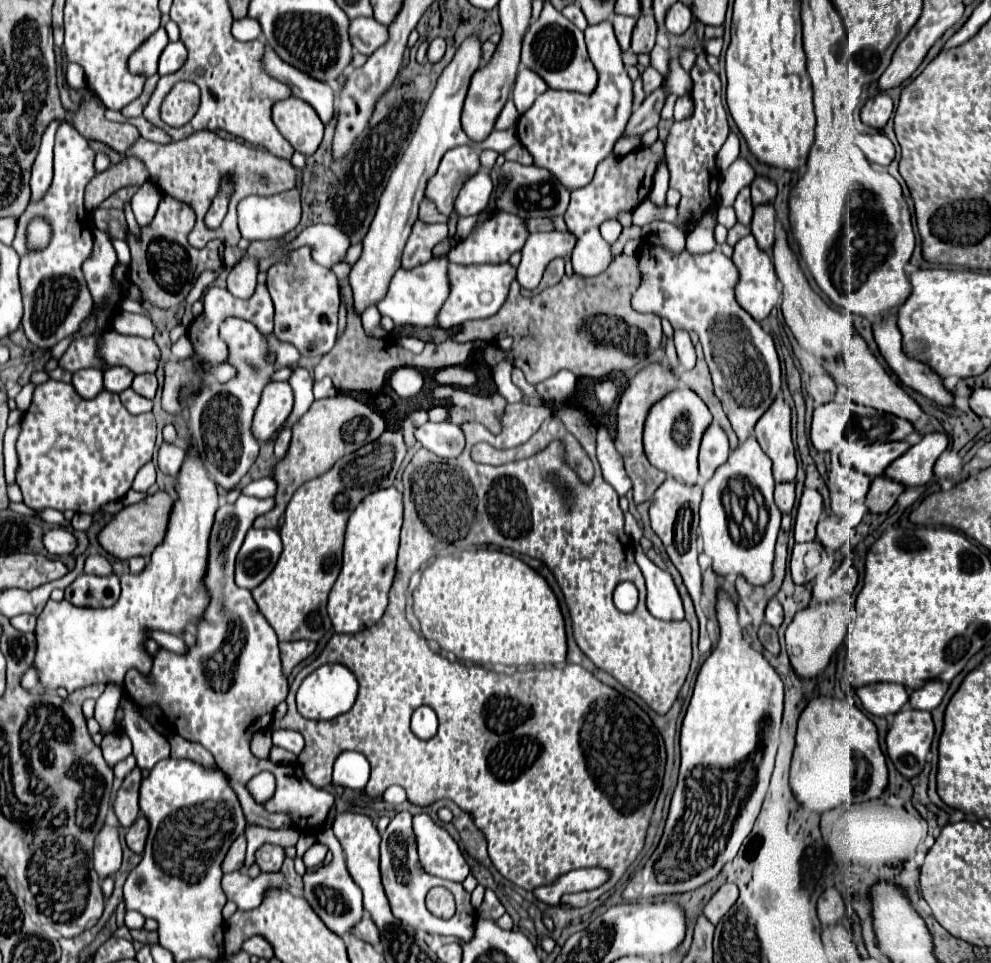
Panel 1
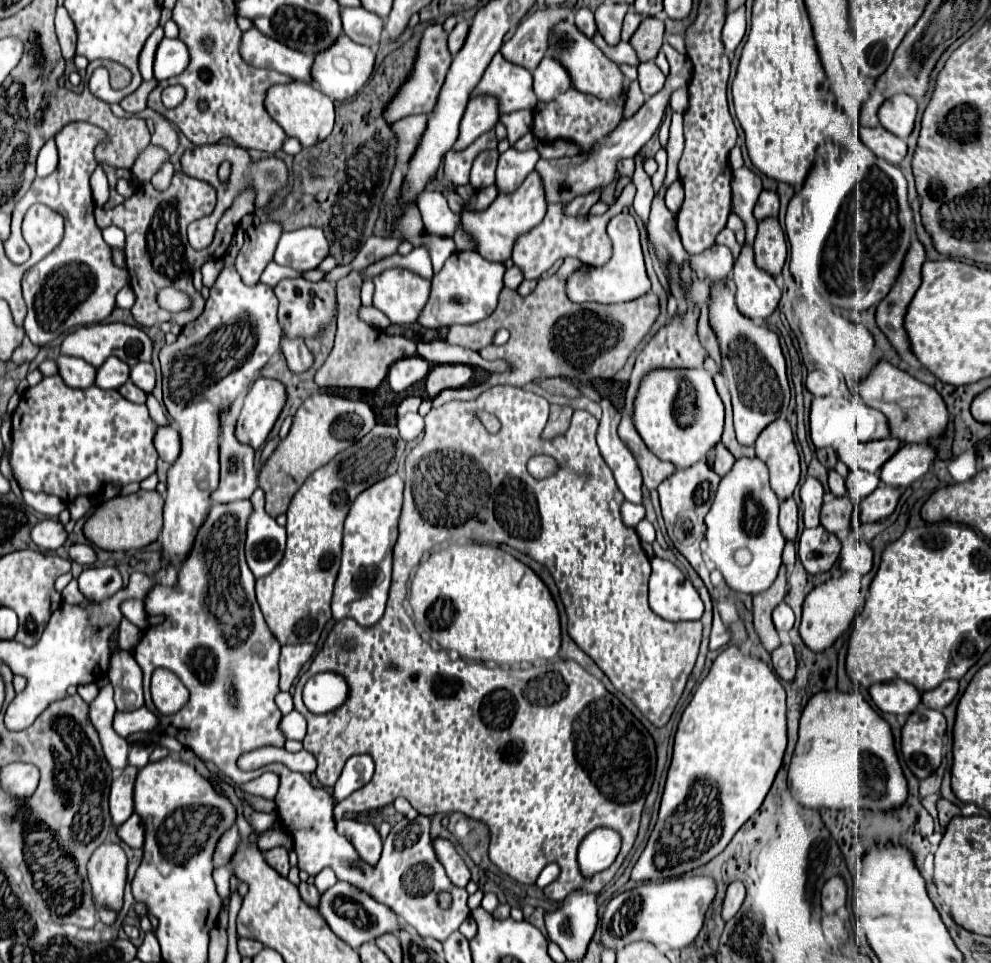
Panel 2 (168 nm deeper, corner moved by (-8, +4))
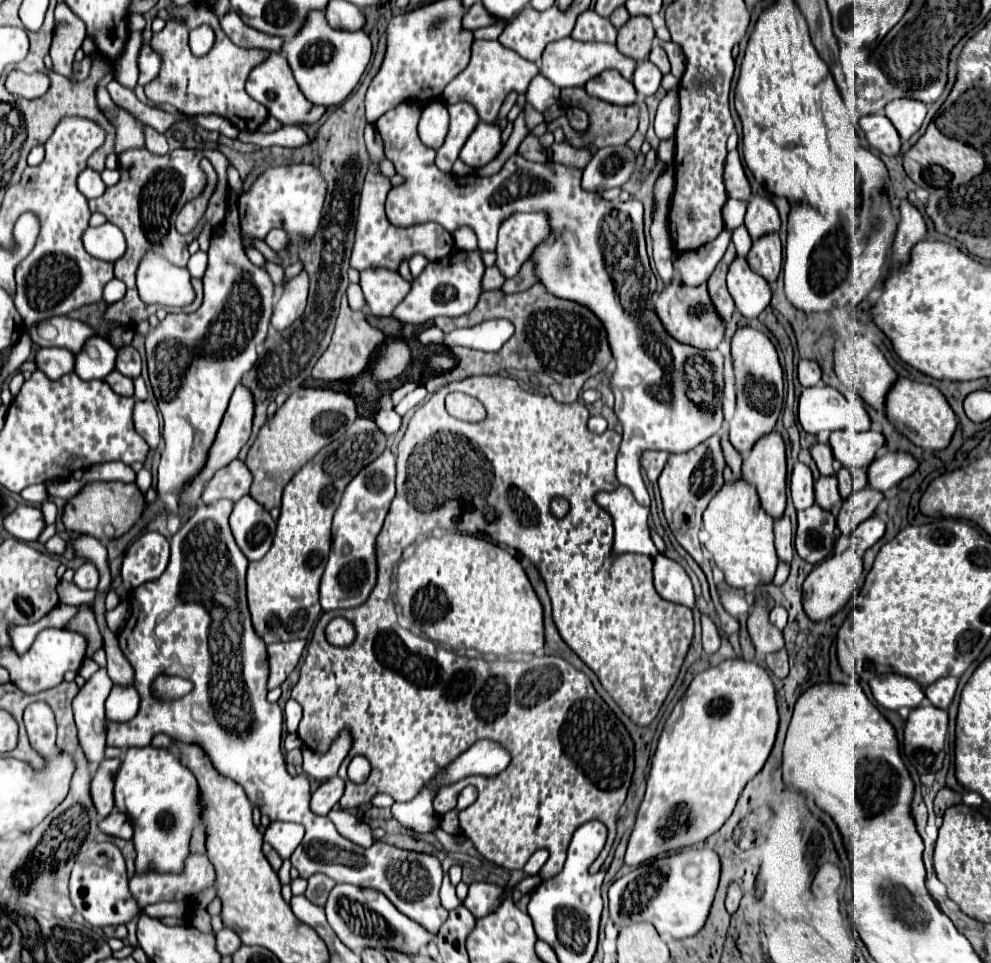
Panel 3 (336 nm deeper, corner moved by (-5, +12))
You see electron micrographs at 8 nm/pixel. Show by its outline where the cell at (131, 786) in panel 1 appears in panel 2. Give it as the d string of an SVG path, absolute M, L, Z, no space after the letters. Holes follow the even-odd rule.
M126 766L124 774L114 780L110 790L110 814L116 826L124 824L134 814L134 782L138 776L136 766Z

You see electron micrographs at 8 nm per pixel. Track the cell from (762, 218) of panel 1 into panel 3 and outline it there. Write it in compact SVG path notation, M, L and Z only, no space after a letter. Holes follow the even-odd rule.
M771 234L753 242L751 252L747 254L747 262L753 272L763 276L769 284L775 284L781 272L781 254L783 246L779 234Z

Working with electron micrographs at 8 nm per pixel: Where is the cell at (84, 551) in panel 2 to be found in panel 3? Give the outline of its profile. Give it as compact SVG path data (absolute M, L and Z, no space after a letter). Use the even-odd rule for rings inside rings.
M53 536L53 538L49 538L47 542L45 542L45 550L49 552L49 554L63 554L63 550L67 548L67 542L63 540L63 538L59 538L59 536Z

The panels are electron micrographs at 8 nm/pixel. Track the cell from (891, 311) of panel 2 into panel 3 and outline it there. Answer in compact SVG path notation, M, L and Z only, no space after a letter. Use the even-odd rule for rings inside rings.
M905 198L901 202L901 220L895 232L895 242L893 242L893 266L899 266L903 262L909 260L909 252L911 248L925 238L925 220L921 216L921 212Z

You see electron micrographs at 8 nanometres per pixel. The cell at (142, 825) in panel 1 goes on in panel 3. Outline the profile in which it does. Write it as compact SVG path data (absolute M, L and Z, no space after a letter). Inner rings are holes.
M113 810L107 818L103 818L99 822L99 830L105 832L107 836L115 836L115 838L123 838L123 840L131 840L131 836L133 836L131 822L127 820L127 816L123 816L117 810Z

